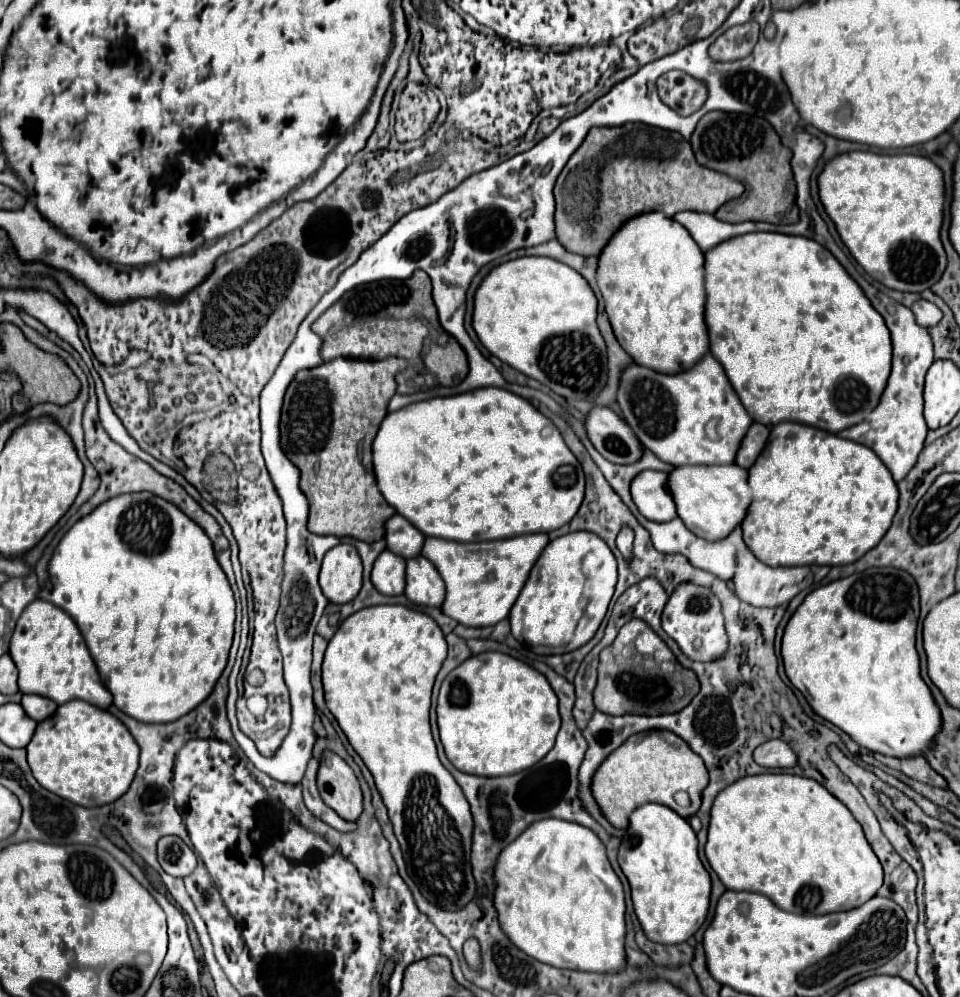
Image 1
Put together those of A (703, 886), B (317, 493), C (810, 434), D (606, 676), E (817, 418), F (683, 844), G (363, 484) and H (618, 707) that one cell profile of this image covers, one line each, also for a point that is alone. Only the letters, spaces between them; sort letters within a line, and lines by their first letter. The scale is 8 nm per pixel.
A F
B G
C
D H
E

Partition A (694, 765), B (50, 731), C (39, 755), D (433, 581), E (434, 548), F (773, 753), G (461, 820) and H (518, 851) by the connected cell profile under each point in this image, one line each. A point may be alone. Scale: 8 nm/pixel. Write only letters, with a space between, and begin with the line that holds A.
A
B C
D
E
F
G
H

